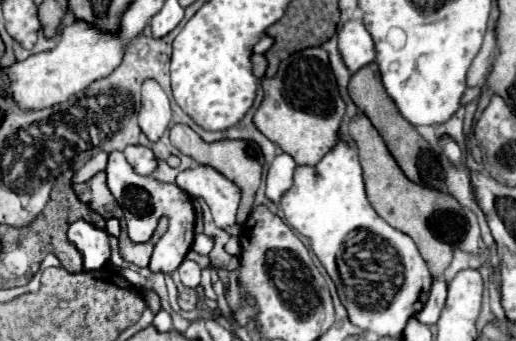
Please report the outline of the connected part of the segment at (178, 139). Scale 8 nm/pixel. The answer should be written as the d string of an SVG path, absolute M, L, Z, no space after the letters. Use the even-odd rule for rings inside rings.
M175 124L171 130L169 130L169 138L171 138L171 144L185 156L191 156L193 160L197 160L199 164L205 164L205 166L211 166L215 168L217 172L221 172L225 178L229 178L233 184L237 184L241 188L241 200L237 211L236 221L239 226L245 224L249 214L253 210L253 198L255 198L255 192L261 184L261 172L263 172L263 166L261 166L261 152L259 152L259 146L255 146L253 142L245 142L245 140L219 140L219 142L213 142L213 144L207 144L203 142L189 126L185 124Z

